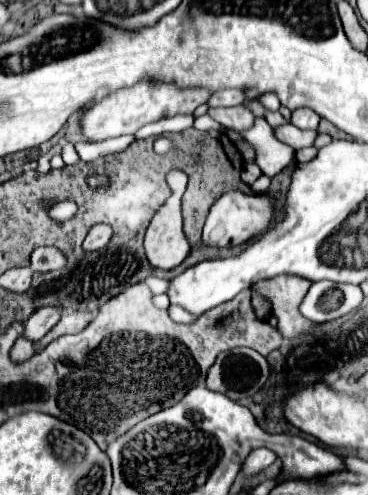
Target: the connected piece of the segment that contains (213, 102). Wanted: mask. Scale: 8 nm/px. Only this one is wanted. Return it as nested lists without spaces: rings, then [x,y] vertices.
[[[232,88],[232,90],[218,90],[212,94],[212,98],[208,100],[210,106],[238,106],[246,100],[244,90]]]

